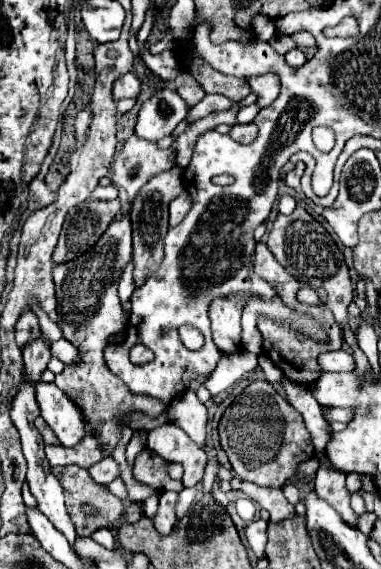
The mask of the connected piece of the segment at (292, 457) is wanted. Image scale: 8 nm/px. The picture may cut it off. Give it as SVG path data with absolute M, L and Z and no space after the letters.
M265 380L251 382L225 410L219 422L219 440L229 456L235 476L257 486L281 488L295 476L297 466L315 454L303 416L299 416L277 388Z

